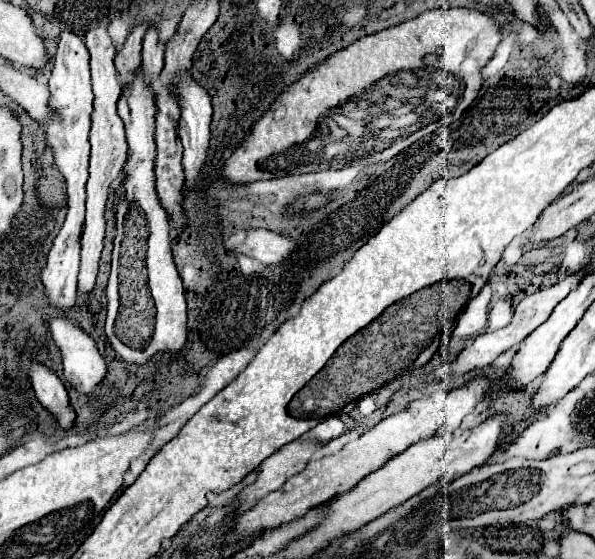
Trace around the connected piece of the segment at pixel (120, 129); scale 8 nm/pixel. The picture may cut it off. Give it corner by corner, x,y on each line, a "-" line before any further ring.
97,27
95,31
89,31
85,35
85,45
91,55
91,79
93,79
93,115
91,115
91,167
89,167
89,181
87,181
87,219
85,219
85,231
81,237
81,271
79,271
79,303
77,307
87,305
89,293
95,289
95,279
99,271
99,257
103,249
103,237
105,237
105,203
109,197
109,189
115,183
115,179
121,173
121,167
127,161
127,139
125,139
125,125
117,113
117,101
121,97
121,85
117,81
117,71
113,65
113,59
117,51
111,47
111,37
107,33
107,27

